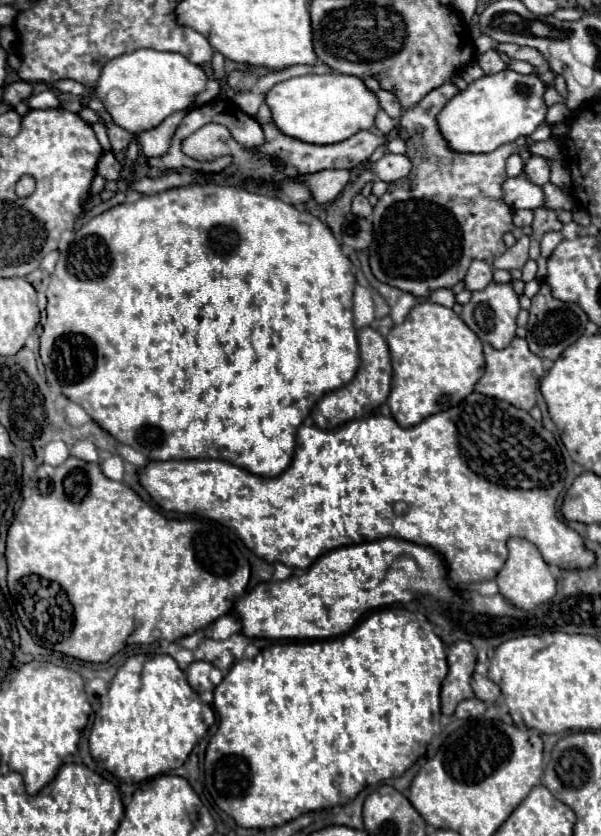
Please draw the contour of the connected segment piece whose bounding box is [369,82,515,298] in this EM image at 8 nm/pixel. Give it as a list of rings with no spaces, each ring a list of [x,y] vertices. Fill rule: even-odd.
[[[451,82],[431,90],[415,108],[403,112],[399,124],[399,136],[407,142],[407,156],[413,160],[415,178],[395,182],[381,198],[373,210],[373,244],[369,248],[369,264],[377,280],[411,292],[415,296],[429,296],[437,288],[453,288],[459,280],[465,278],[465,272],[473,258],[493,260],[501,256],[507,246],[503,234],[513,230],[511,208],[501,200],[501,184],[507,178],[505,160],[515,152],[513,146],[505,144],[489,154],[459,154],[447,148],[445,140],[437,128],[437,114],[445,102],[455,96],[459,88]]]

